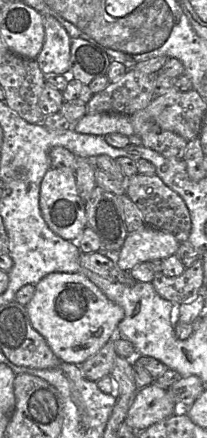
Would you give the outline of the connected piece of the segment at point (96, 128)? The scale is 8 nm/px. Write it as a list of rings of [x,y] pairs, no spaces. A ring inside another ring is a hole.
[[[119,113],[85,114],[73,129],[79,133],[101,136],[119,133],[130,137],[135,134],[130,117]]]

